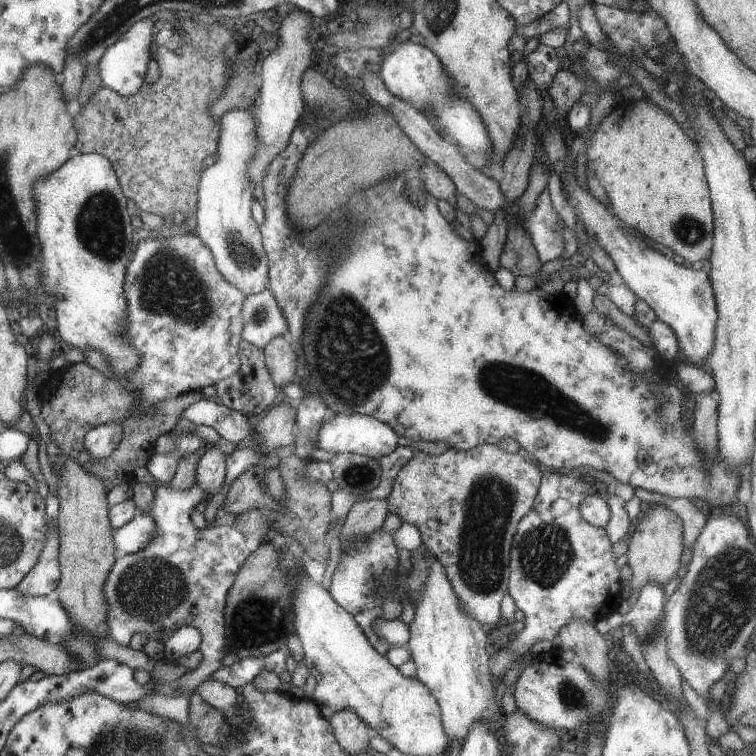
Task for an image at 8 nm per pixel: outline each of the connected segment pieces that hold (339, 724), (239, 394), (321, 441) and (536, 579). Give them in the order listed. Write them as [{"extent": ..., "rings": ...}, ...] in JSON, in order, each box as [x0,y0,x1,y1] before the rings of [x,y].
[{"extent":[331,710,370,754],"rings":[[[351,710],[335,712],[331,718],[331,725],[336,742],[348,754],[360,754],[370,750],[370,736],[368,736],[370,727]]]},{"extent":[215,341,280,421],"rings":[[[246,341],[239,342],[240,370],[230,374],[228,378],[220,380],[215,386],[217,394],[215,399],[226,405],[228,408],[237,410],[245,414],[251,421],[258,418],[258,415],[264,410],[272,407],[274,398],[280,389],[274,384],[272,376],[265,363],[265,354],[260,348]]]},{"extent":[316,414,399,459],"rings":[[[334,414],[331,422],[322,422],[316,448],[336,453],[354,453],[371,459],[380,459],[399,445],[398,434],[375,417],[360,414]]]},{"extent":[488,470,624,691],"rings":[[[547,470],[543,472],[534,504],[520,519],[512,542],[507,592],[517,610],[525,615],[526,622],[506,647],[488,647],[490,680],[496,691],[496,685],[503,682],[506,672],[536,642],[552,642],[574,618],[586,618],[596,623],[624,606],[622,581],[608,531],[586,522],[578,510],[586,494],[598,495],[598,490],[574,472]]]}]

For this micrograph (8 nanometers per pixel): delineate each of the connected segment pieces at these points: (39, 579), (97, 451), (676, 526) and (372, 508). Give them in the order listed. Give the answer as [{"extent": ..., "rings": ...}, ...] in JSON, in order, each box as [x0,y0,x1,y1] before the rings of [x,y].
[{"extent":[14,522,62,596],"rings":[[[48,522],[44,536],[46,536],[44,550],[36,566],[33,566],[32,570],[14,586],[14,592],[18,590],[26,596],[44,596],[55,592],[62,577],[59,561],[59,530],[56,530],[52,522]]]},{"extent":[83,422,122,458],"rings":[[[110,422],[106,425],[90,429],[83,440],[83,448],[96,458],[113,457],[115,449],[122,440],[122,426],[118,422]]]},{"extent":[627,503,684,590],"rings":[[[662,503],[650,504],[650,508],[645,514],[644,518],[638,523],[634,529],[634,533],[631,536],[629,547],[627,550],[627,564],[632,568],[632,578],[628,582],[628,588],[630,590],[640,590],[642,586],[646,586],[648,582],[656,582],[660,586],[665,586],[670,580],[677,576],[678,570],[682,564],[682,554],[684,551],[683,541],[683,524],[682,520],[666,509]]]},{"extent":[340,497,388,550],"rings":[[[386,497],[370,498],[355,502],[340,530],[340,548],[346,550],[356,538],[370,536],[372,532],[383,528],[388,512]]]}]

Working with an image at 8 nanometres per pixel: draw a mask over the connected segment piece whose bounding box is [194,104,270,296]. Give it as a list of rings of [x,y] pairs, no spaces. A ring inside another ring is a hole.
[[[256,104],[250,108],[234,108],[228,110],[220,118],[220,138],[218,138],[218,150],[216,150],[216,161],[208,168],[204,169],[198,188],[198,210],[197,226],[194,233],[198,235],[202,242],[212,251],[214,264],[222,278],[236,286],[245,296],[258,294],[266,288],[270,289],[268,257],[263,246],[263,236],[259,225],[254,221],[250,206],[254,202],[253,191],[257,184],[248,182],[246,170],[252,154],[256,152],[258,136],[256,136],[256,120],[254,120],[254,110]]]

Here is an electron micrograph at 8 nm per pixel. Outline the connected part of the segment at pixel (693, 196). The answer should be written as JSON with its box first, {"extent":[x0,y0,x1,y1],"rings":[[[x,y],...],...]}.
{"extent":[587,98,715,264],"rings":[[[646,98],[632,102],[626,108],[620,104],[603,118],[587,144],[587,166],[594,170],[600,184],[610,196],[612,212],[616,212],[620,222],[648,236],[652,242],[670,248],[673,254],[682,256],[686,264],[710,258],[715,228],[704,159],[697,143],[678,126],[678,122],[668,112]]]}

